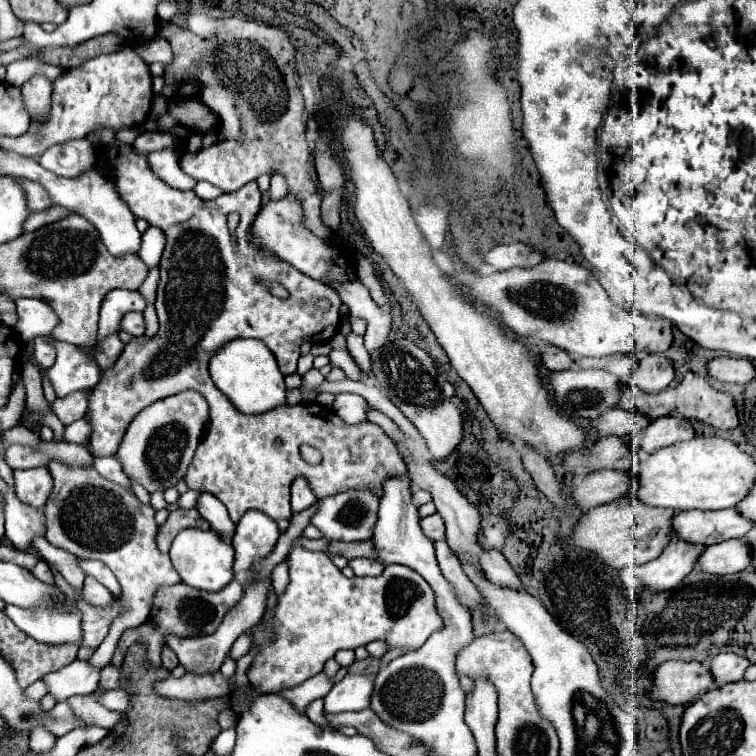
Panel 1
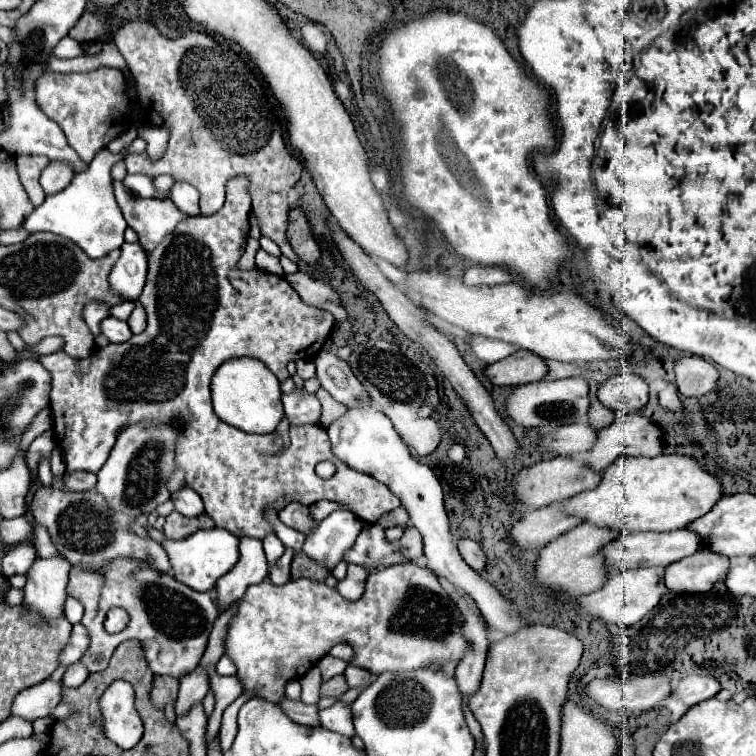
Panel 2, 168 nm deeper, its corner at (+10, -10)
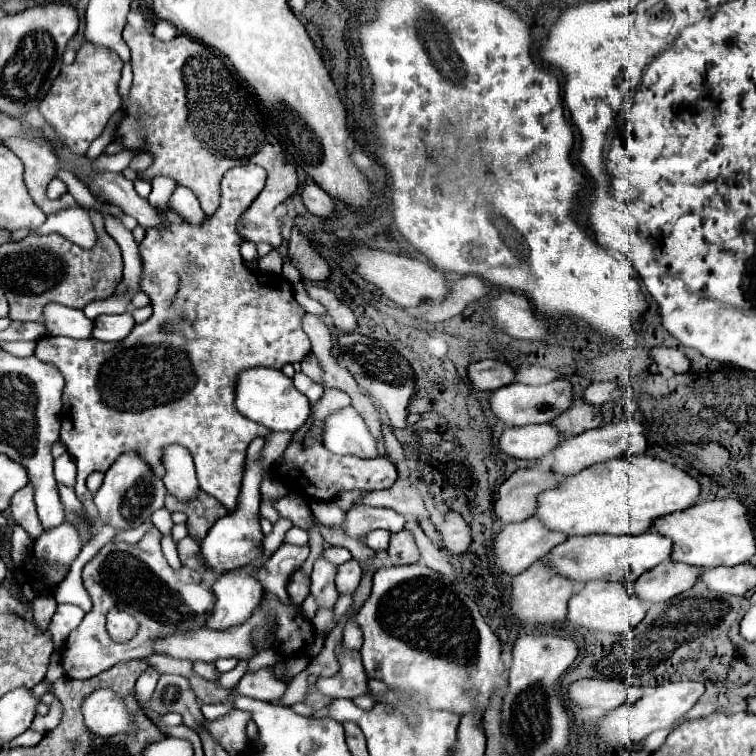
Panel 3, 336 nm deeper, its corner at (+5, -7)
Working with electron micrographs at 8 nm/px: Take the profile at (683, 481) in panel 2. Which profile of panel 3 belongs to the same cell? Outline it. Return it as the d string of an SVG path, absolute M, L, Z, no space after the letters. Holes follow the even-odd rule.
M626 455L626 457L614 457L604 463L596 463L576 475L564 477L558 487L544 491L538 497L538 511L534 513L534 517L538 517L546 529L560 531L568 537L588 535L588 533L642 535L642 533L650 531L652 519L660 517L660 515L668 515L672 511L688 509L690 505L694 505L698 501L700 501L700 485L696 479L692 479L682 469L678 469L666 461L646 457L646 455Z

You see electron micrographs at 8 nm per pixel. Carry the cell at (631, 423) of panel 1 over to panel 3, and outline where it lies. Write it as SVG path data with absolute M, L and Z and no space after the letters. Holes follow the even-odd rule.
M526 425L526 427L508 427L498 439L498 449L516 459L540 459L550 453L562 435L550 425Z

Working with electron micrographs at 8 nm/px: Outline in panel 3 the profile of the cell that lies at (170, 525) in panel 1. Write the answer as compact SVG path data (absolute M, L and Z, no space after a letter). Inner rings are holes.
M198 491L198 495L194 497L194 501L180 501L174 499L174 495L166 495L166 509L168 511L182 511L188 515L188 531L194 539L204 539L208 529L220 519L224 517L228 511L226 507L222 507L222 503L218 503L218 499L206 495L204 491Z

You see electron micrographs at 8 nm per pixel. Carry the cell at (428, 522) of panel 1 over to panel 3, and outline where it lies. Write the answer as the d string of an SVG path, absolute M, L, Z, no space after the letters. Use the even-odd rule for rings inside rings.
M398 531L390 535L390 545L388 545L390 565L410 565L416 563L418 557L420 557L418 547L408 531Z

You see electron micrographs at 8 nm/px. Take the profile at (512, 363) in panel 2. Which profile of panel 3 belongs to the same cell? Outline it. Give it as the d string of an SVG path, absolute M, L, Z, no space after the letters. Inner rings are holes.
M484 359L468 365L468 379L476 391L494 391L514 381L514 371L500 361Z

